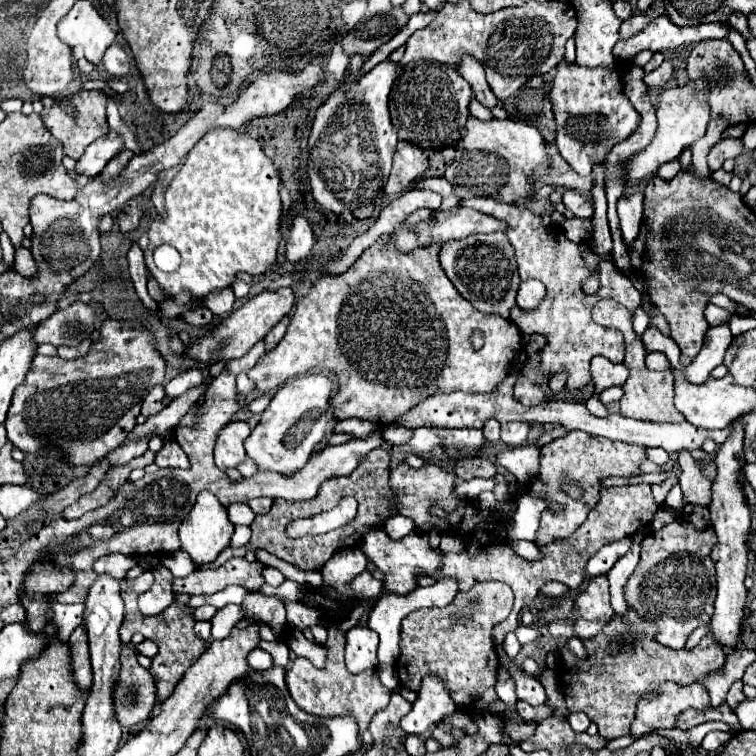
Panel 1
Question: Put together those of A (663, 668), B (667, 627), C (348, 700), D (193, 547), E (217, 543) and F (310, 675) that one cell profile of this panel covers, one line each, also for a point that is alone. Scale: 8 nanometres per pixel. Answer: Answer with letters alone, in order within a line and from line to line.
A
B
C F
D E

